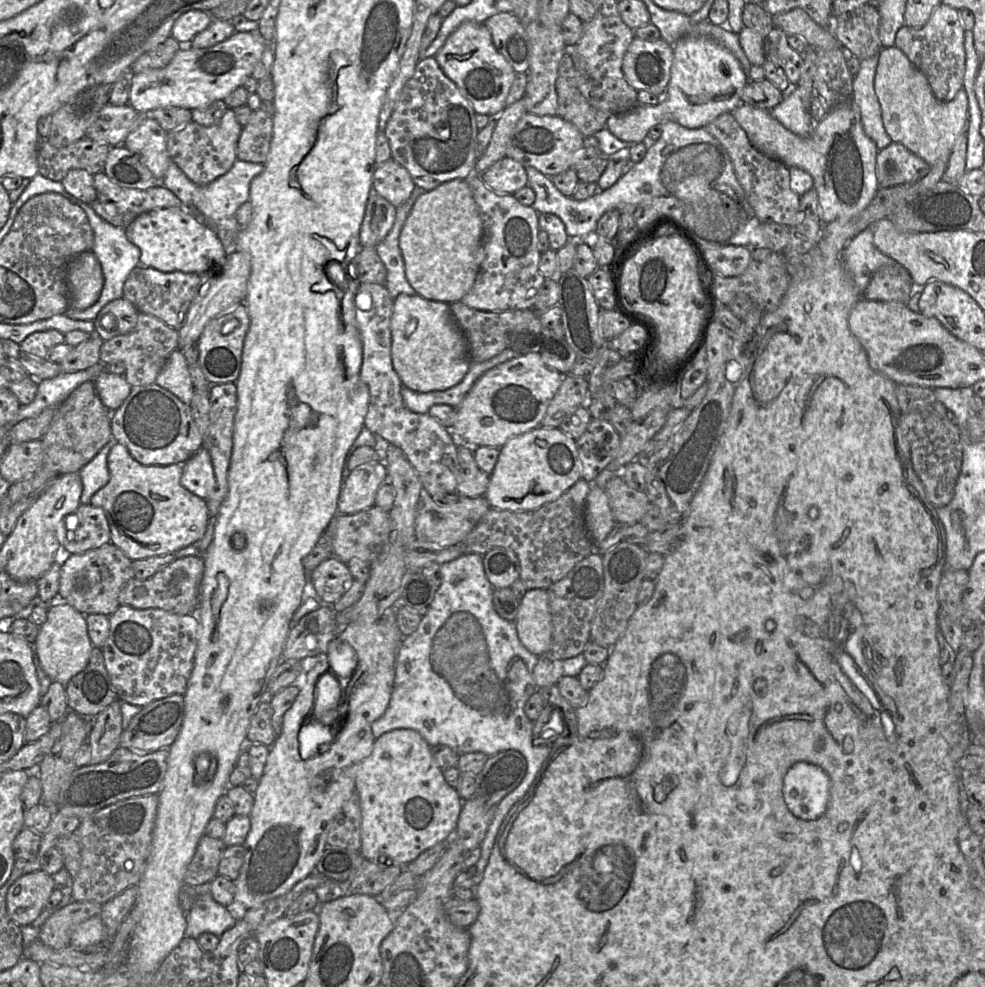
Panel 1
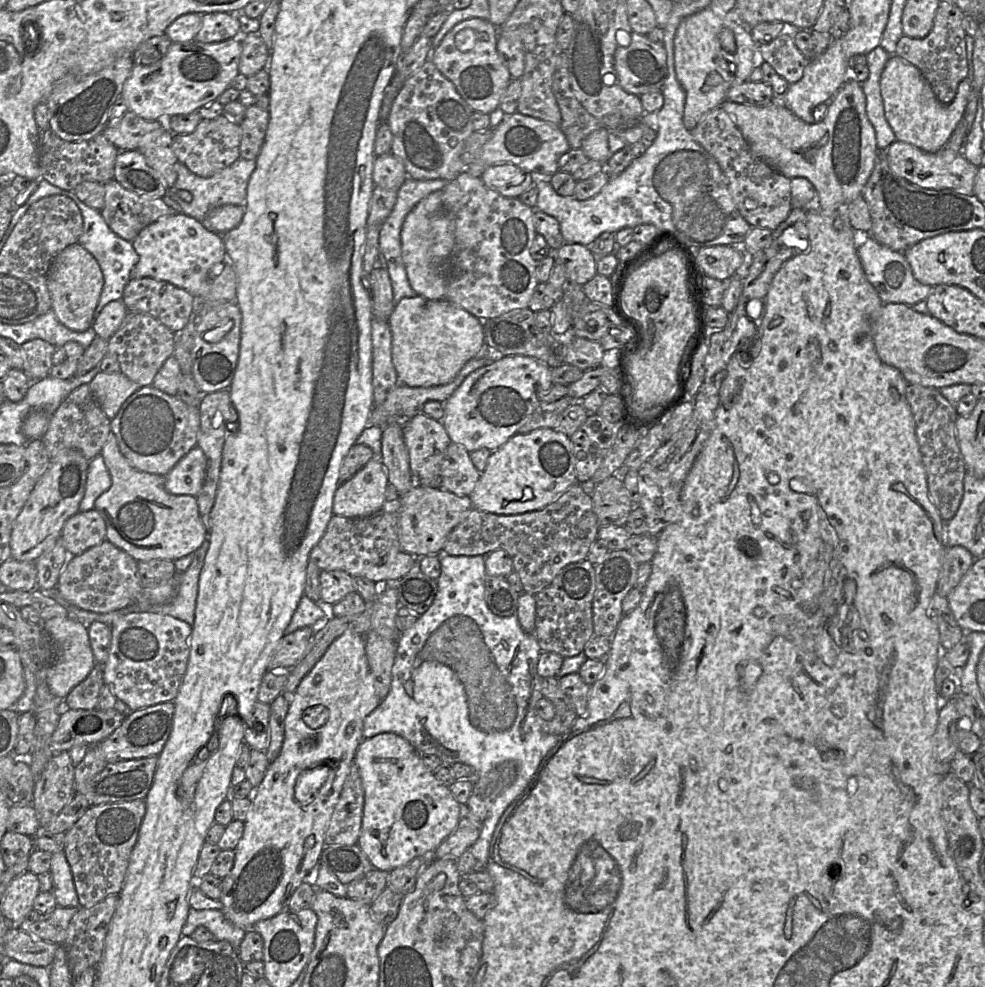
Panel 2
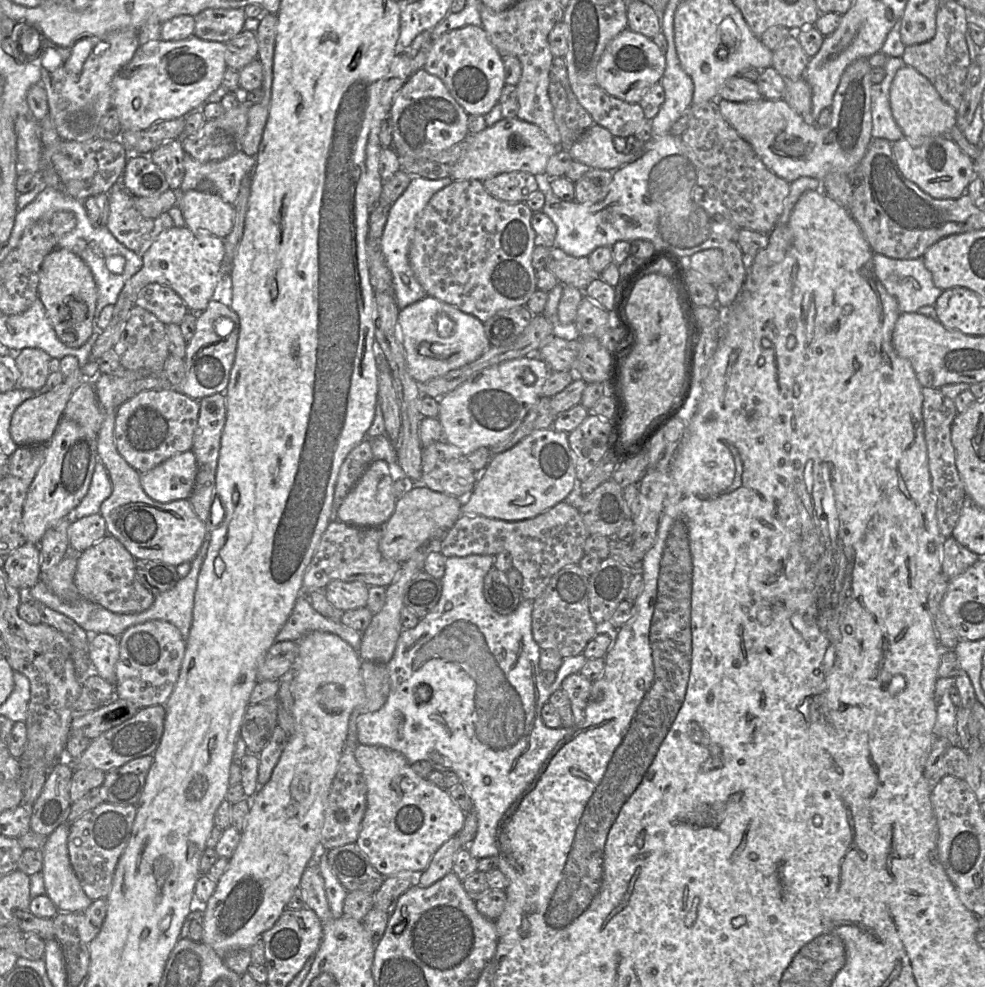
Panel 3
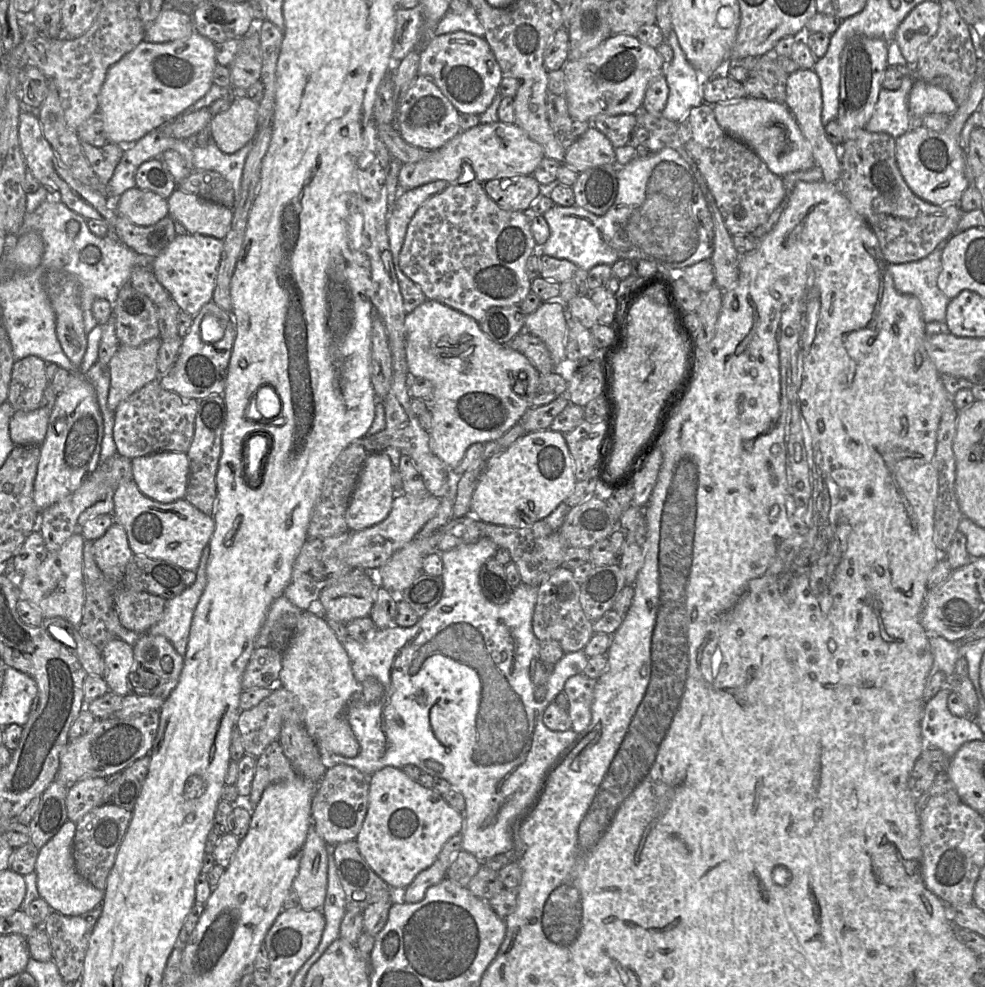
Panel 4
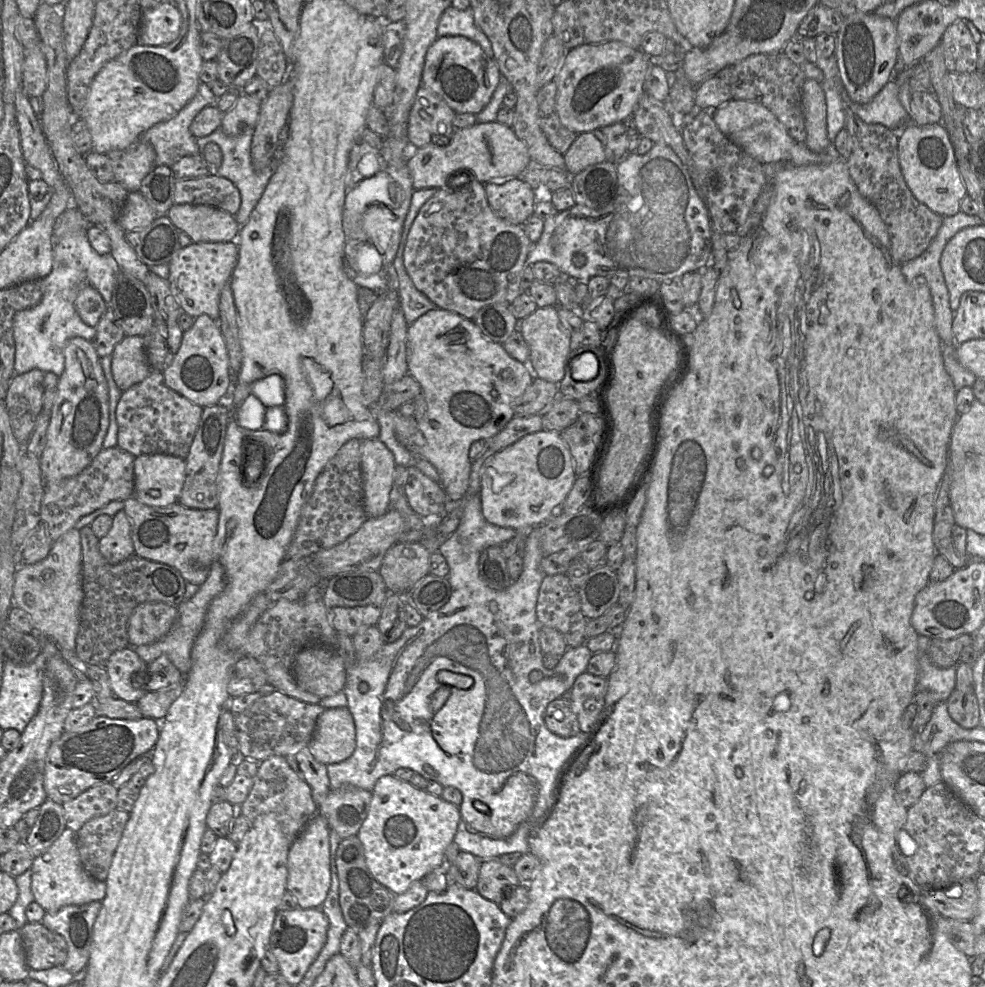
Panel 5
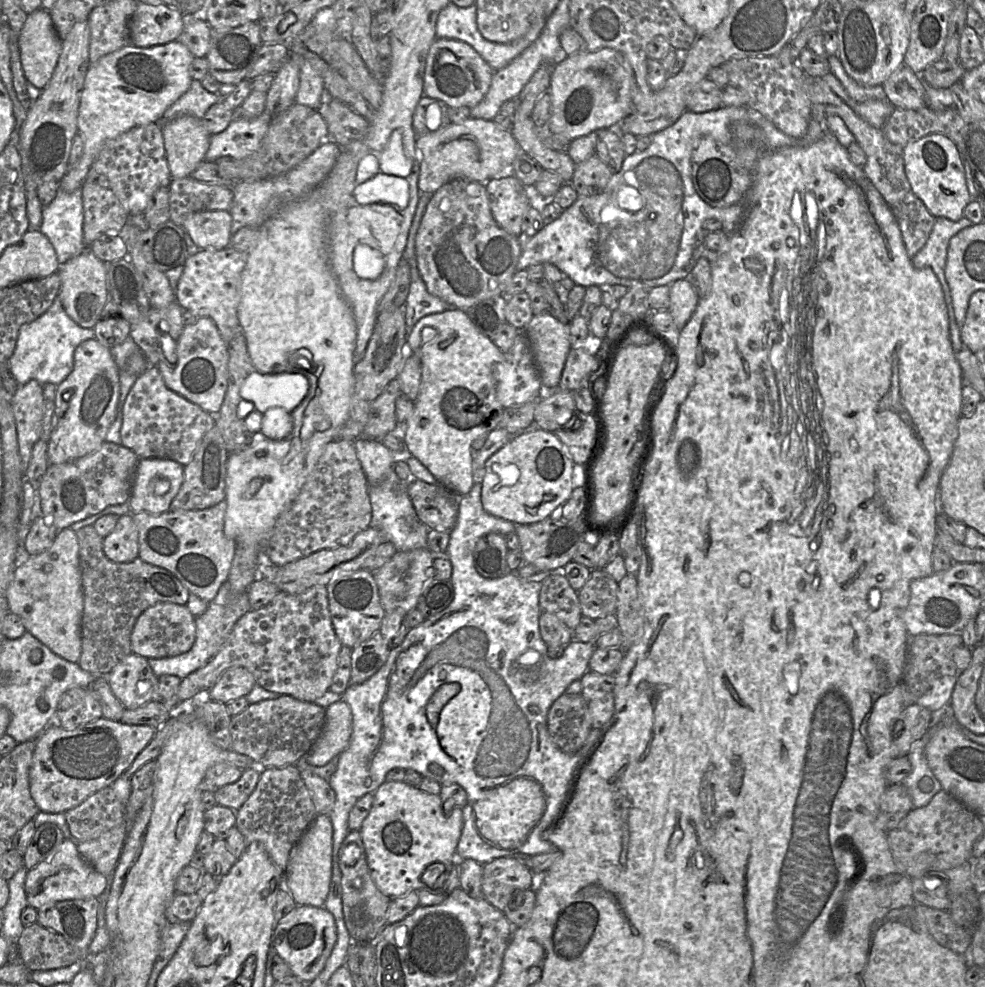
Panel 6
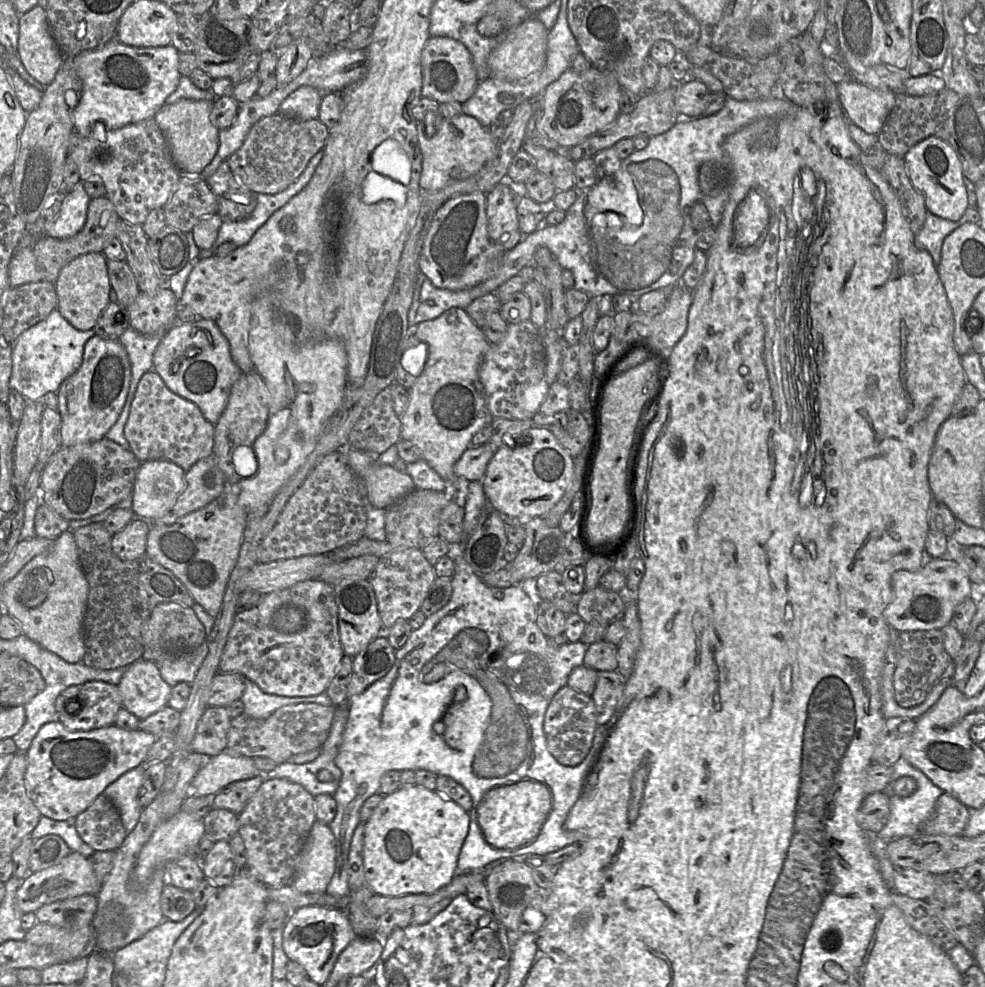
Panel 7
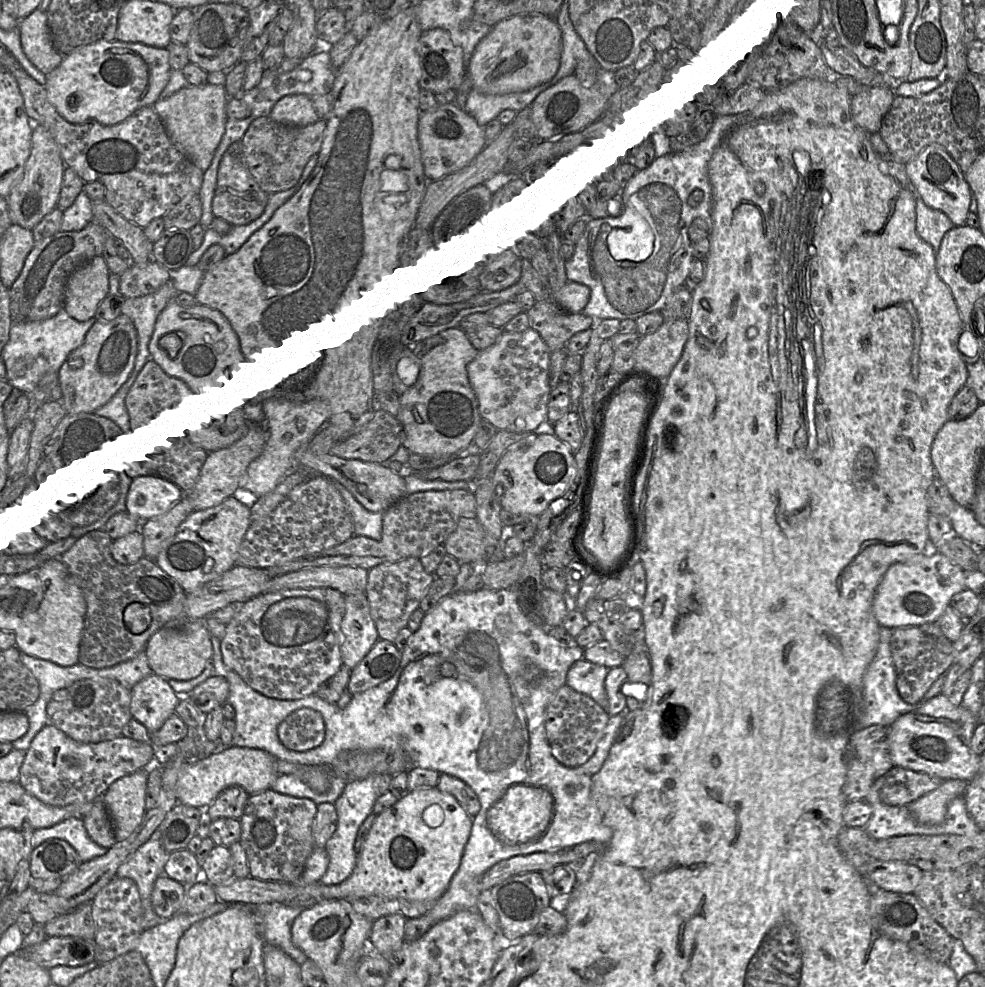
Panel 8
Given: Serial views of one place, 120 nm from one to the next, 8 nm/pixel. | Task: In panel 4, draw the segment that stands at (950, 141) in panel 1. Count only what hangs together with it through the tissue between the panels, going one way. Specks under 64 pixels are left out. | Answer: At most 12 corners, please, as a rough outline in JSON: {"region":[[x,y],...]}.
{"region":[[916,79],[909,118],[921,125],[930,113],[952,115],[958,105],[938,86]]}

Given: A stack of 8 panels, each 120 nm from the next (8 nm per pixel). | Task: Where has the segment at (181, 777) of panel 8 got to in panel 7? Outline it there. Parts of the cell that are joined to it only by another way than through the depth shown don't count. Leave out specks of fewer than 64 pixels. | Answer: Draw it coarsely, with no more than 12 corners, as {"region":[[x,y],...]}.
{"region":[[227,748],[208,758],[191,792],[213,797],[260,774],[253,758]]}

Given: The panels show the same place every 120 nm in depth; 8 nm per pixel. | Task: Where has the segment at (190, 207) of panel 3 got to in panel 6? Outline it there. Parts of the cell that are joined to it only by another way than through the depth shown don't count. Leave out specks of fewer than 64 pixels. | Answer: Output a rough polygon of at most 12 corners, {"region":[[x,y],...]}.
{"region":[[200,211],[182,228],[201,249],[230,246],[229,211]]}

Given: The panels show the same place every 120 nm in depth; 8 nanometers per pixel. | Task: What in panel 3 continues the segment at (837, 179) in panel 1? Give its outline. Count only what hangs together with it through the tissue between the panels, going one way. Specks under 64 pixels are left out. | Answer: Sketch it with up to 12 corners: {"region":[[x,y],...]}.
{"region":[[872,66],[845,69],[825,127],[784,99],[718,99],[787,182],[849,175],[872,138]]}

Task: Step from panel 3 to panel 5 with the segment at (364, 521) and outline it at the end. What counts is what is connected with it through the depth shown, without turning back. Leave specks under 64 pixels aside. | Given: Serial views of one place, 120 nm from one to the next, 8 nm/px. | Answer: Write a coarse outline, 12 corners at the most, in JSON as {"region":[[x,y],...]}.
{"region":[[379,439],[361,441],[367,518],[391,507],[395,459]]}

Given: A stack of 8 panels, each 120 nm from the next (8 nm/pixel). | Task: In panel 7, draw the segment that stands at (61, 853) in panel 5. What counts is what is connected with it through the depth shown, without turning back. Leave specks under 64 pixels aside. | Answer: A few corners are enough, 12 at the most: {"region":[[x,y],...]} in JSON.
{"region":[[72,851],[59,864],[28,873],[16,906],[43,905],[85,894],[102,884],[89,857]]}

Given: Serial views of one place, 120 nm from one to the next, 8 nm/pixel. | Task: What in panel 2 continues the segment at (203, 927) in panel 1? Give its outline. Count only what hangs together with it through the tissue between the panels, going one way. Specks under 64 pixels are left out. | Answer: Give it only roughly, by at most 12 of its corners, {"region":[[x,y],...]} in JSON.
{"region":[[190,908],[181,935],[206,927],[238,953],[246,931],[221,910]]}

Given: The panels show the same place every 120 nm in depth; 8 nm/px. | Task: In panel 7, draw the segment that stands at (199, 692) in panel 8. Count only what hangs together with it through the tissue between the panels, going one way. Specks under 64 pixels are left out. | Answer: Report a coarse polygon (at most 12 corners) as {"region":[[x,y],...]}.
{"region":[[218,673],[207,706],[226,707],[242,697],[241,673]]}

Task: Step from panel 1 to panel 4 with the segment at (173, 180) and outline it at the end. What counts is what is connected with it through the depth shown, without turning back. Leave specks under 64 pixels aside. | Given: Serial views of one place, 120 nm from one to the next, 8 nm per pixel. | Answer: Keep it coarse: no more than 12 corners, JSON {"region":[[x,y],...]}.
{"region":[[196,135],[184,140],[193,152],[193,171],[220,173],[232,186],[234,206],[251,143],[227,154]]}

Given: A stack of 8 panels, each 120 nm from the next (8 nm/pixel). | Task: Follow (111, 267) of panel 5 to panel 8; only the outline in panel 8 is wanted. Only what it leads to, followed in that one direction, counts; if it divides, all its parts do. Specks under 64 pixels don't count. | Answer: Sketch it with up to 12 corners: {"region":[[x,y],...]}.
{"region":[[63,314],[13,323],[2,361],[29,395],[87,340]]}

